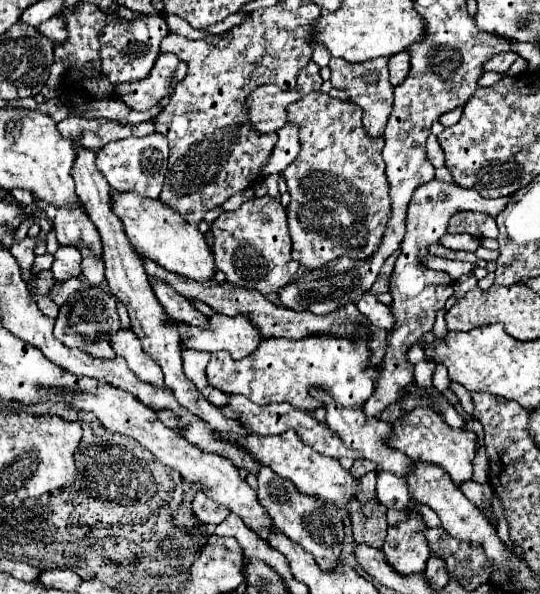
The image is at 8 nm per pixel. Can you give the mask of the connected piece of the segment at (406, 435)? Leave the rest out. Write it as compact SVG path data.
M415 407L411 413L403 413L403 417L393 425L393 433L387 437L387 445L391 449L403 451L413 461L443 467L455 485L473 479L473 459L477 455L479 437L473 431L459 431L449 427L443 417L431 407Z

